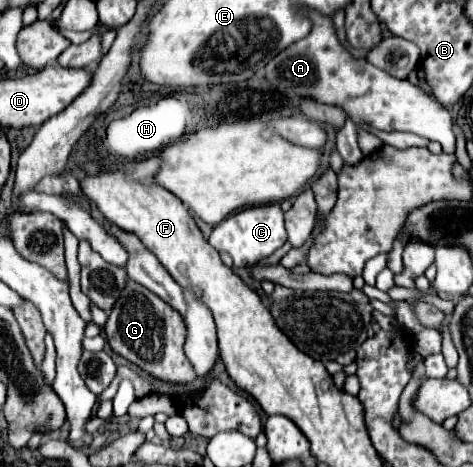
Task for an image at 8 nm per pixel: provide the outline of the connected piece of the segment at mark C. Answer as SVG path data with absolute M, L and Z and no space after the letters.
M279 203L263 205L263 207L249 207L239 213L233 213L225 221L221 221L209 237L209 243L217 251L227 251L231 255L233 267L253 267L259 261L273 255L285 241L287 241L287 233L285 233L283 211Z

